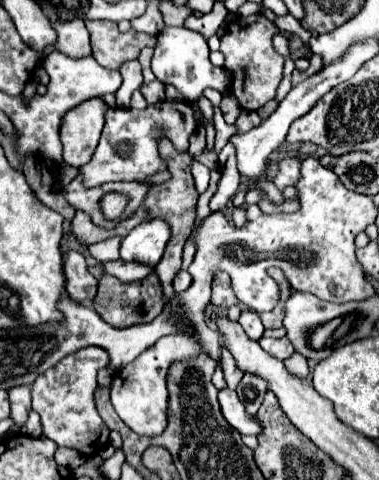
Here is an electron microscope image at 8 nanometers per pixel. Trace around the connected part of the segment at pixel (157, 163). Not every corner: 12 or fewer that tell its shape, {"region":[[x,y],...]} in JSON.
{"region":[[190,102],[110,108],[86,186],[168,170],[160,128],[188,152]]}

